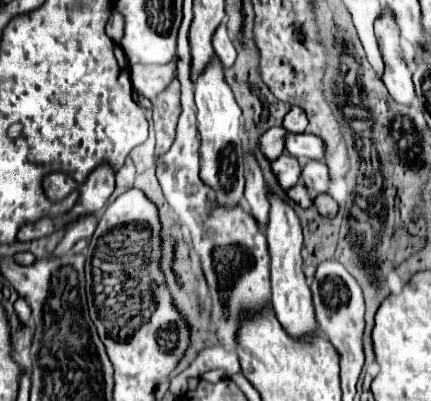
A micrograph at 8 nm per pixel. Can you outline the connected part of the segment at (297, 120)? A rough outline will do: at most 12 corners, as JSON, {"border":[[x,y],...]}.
{"border":[[292,107],[284,117],[290,133],[302,133],[308,125],[306,113]]}

